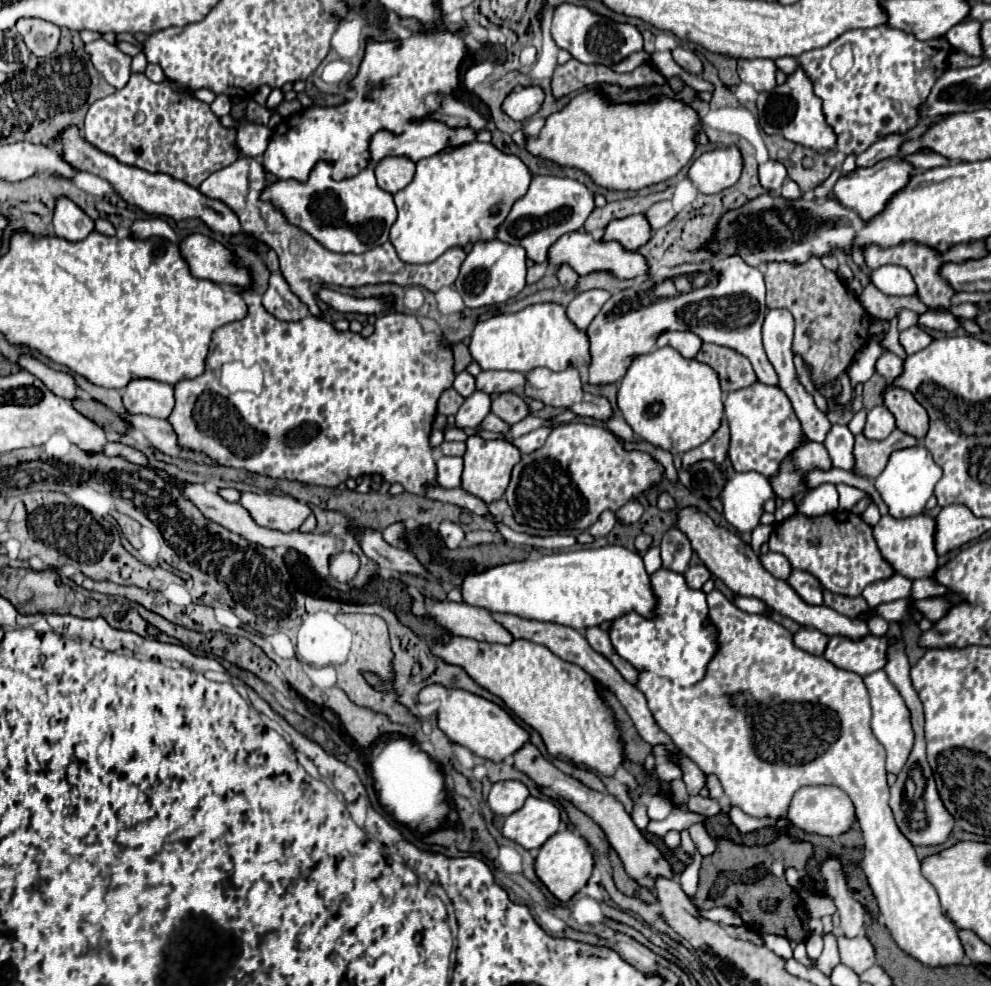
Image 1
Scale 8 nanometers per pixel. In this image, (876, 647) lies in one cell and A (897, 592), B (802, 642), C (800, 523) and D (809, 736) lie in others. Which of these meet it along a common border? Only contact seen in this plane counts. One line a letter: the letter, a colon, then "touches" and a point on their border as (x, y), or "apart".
A: apart
B: touches (826, 645)
C: apart
D: touches (841, 667)

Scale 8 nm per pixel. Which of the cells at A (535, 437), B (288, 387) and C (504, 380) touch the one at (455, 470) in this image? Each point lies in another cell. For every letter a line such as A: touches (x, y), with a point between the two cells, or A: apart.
A: apart
B: touches (435, 471)
C: apart

